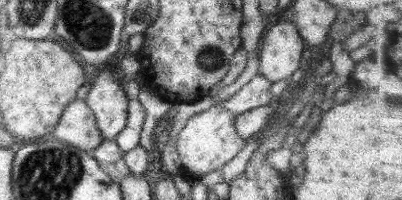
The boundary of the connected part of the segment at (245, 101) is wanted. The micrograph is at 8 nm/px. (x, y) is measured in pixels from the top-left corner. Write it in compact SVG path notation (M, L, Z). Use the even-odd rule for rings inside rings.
M258 73L228 101L219 105L237 116L250 109L267 106L271 101L272 83L269 82L265 76Z

